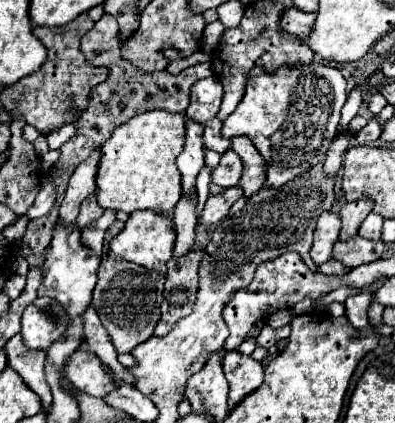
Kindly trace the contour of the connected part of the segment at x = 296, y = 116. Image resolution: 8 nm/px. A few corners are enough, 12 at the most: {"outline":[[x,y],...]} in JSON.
{"outline":[[322,62],[254,68],[222,136],[280,188],[324,162],[346,80]]}

